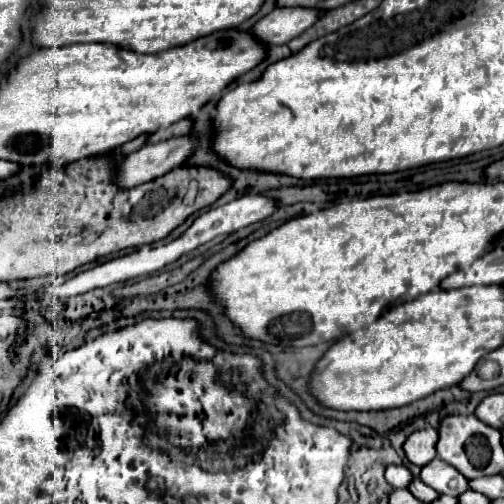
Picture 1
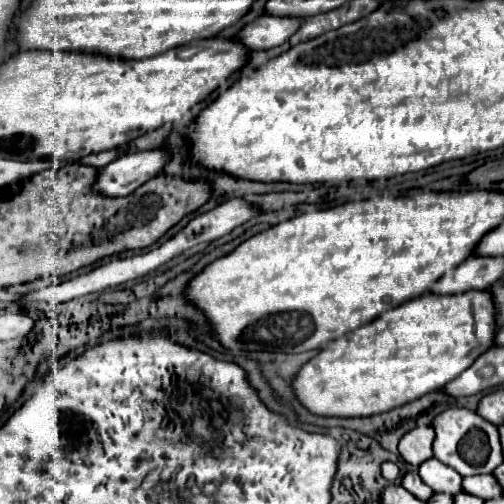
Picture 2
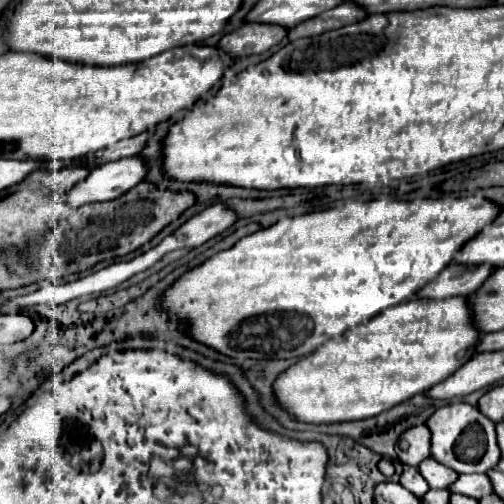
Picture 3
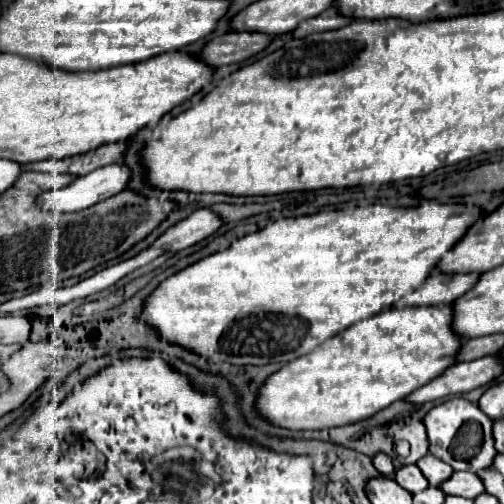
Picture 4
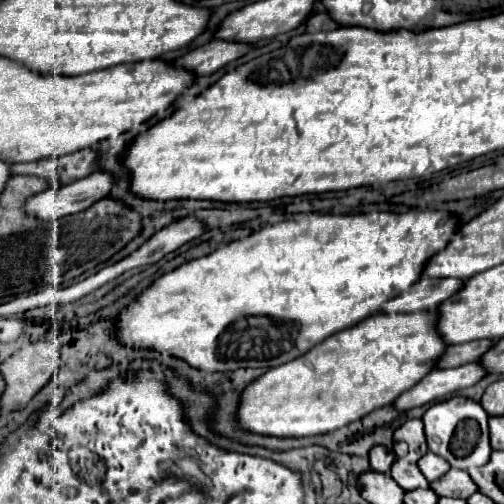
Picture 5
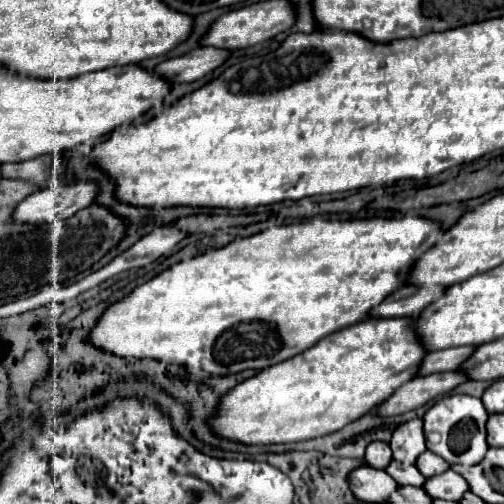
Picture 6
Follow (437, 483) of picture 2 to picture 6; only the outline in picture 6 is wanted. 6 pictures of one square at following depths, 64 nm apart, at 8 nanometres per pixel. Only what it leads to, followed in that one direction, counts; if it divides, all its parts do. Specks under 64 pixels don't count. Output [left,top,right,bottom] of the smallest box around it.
[416,450,450,478]

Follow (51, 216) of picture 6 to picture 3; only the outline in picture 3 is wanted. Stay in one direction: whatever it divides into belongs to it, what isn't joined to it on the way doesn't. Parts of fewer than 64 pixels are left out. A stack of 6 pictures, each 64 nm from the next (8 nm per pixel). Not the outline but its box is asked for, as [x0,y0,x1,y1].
[66,156,148,208]

